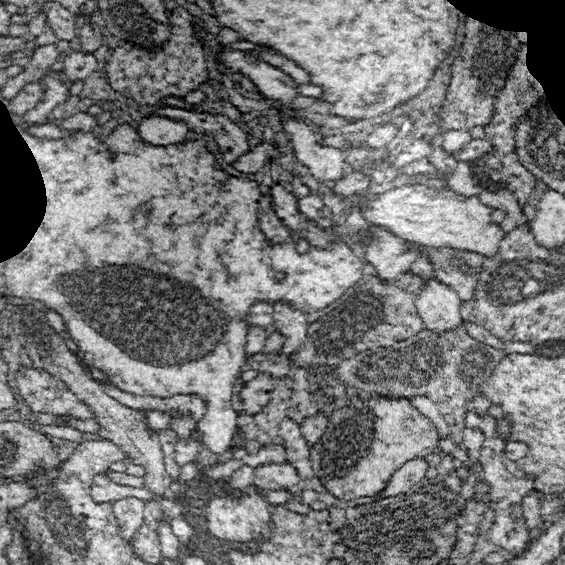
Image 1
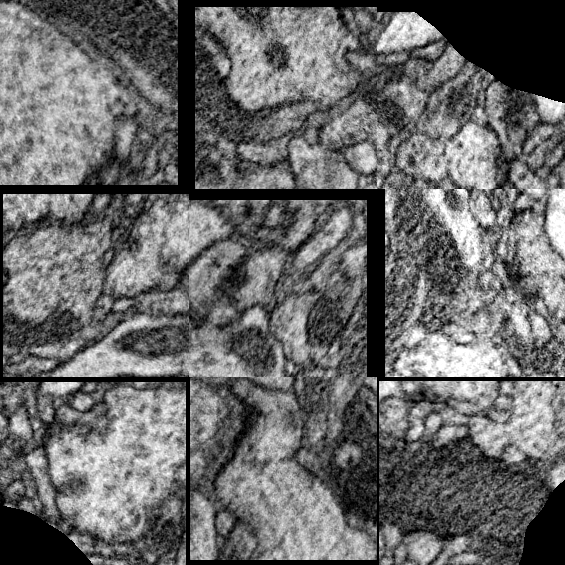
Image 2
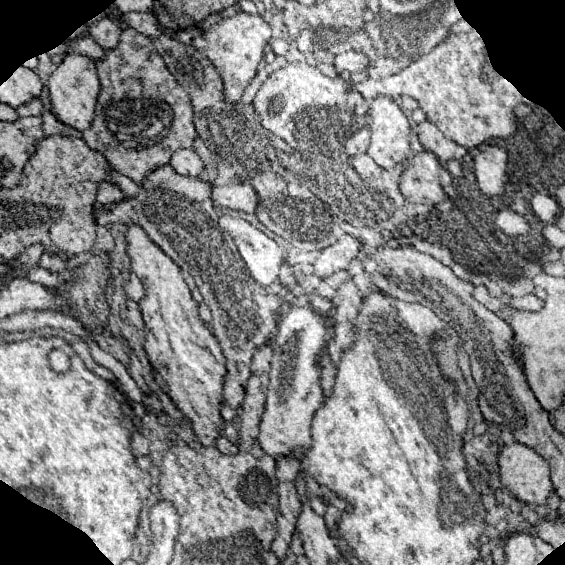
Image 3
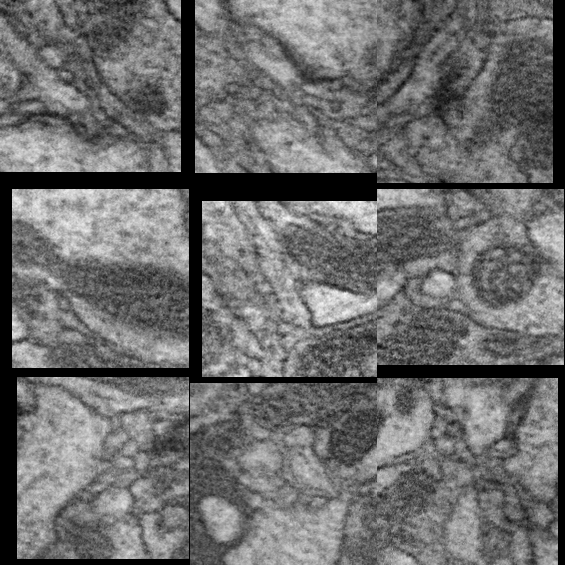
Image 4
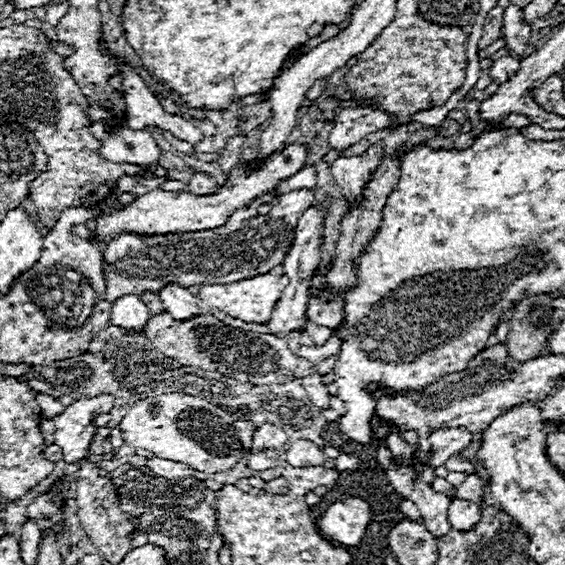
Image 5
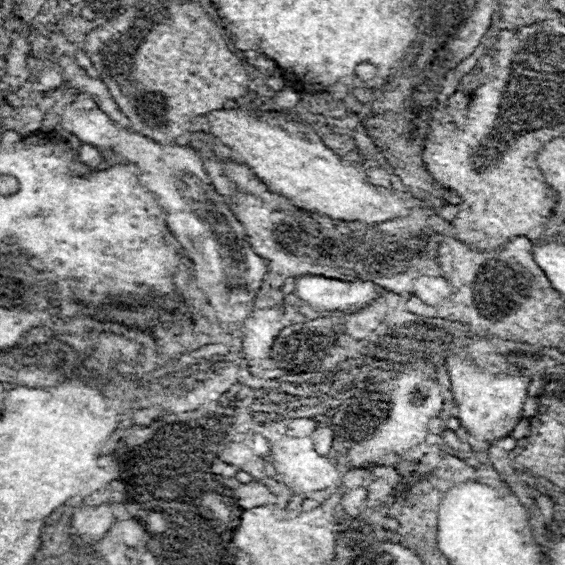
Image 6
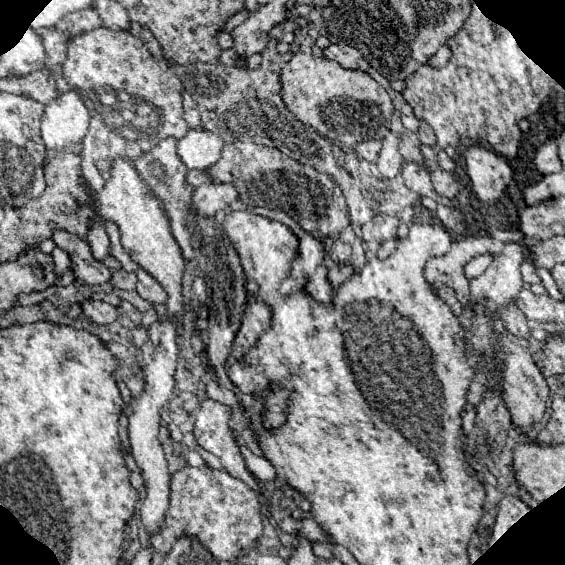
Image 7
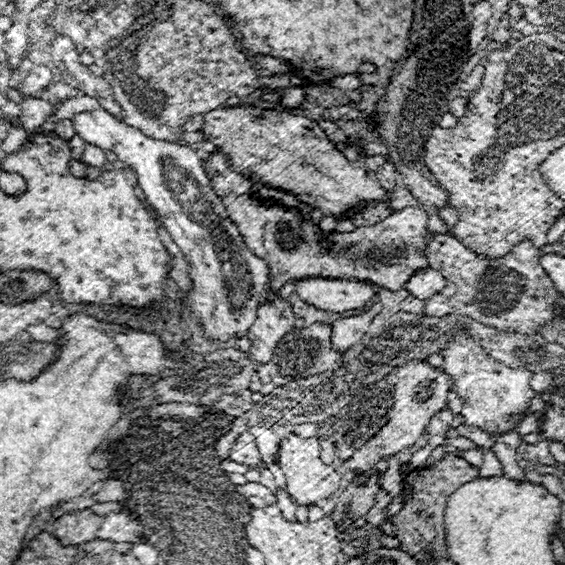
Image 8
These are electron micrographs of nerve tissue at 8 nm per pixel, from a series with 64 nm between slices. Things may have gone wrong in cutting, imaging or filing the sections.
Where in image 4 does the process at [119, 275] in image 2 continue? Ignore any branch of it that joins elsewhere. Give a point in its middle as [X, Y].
[302, 159]

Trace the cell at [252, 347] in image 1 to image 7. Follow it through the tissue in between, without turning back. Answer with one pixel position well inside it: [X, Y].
[338, 272]

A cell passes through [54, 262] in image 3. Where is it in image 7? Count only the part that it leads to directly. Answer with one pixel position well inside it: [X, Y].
[87, 270]

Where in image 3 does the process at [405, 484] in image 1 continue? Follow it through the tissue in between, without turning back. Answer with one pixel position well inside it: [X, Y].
[350, 61]

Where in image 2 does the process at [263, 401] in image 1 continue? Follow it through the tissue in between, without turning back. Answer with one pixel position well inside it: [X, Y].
[290, 320]

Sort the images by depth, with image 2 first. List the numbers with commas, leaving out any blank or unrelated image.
2, 8, 6, 3, 4, 5, 7, 1

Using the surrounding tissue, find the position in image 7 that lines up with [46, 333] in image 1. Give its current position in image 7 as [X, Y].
[480, 425]

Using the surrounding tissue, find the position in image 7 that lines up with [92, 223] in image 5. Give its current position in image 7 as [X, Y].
[109, 181]

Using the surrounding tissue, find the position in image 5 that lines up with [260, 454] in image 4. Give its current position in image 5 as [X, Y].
[310, 453]

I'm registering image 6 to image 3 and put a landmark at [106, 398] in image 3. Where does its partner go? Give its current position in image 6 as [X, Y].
[318, 80]

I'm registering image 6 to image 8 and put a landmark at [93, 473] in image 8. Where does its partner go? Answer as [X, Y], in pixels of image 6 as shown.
[100, 474]

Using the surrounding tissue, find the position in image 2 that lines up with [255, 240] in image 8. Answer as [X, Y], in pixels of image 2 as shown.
[229, 306]

